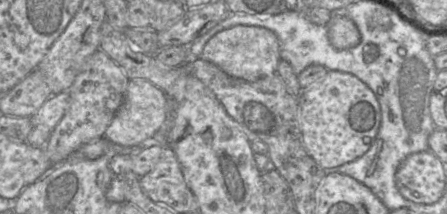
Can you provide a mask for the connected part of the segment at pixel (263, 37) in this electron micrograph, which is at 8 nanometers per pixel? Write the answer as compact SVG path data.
M236 25L216 33L205 45L201 58L213 63L232 78L257 81L277 73L280 41L277 35L264 27Z

